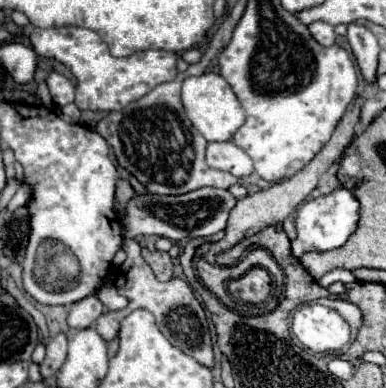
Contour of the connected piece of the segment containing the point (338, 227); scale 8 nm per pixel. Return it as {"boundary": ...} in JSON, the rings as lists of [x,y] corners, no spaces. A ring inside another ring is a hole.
{"boundary":[[[335,189],[325,197],[307,201],[295,215],[295,225],[297,225],[297,239],[291,241],[291,251],[295,257],[301,257],[305,251],[327,251],[341,247],[351,231],[355,231],[357,219],[359,219],[359,203],[347,189]]]}

